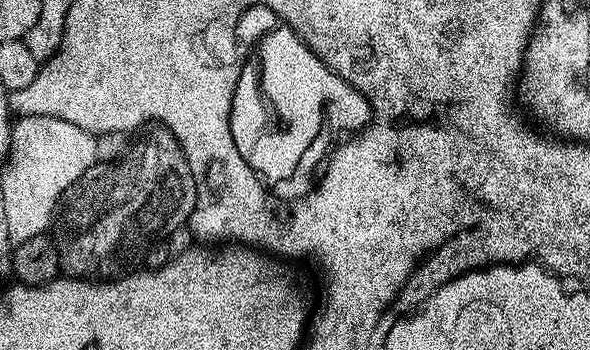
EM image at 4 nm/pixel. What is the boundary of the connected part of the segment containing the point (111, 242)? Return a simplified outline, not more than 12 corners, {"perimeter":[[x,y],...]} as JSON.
{"perimeter":[[166,127],[61,195],[69,277],[113,277],[184,228],[191,165]]}

